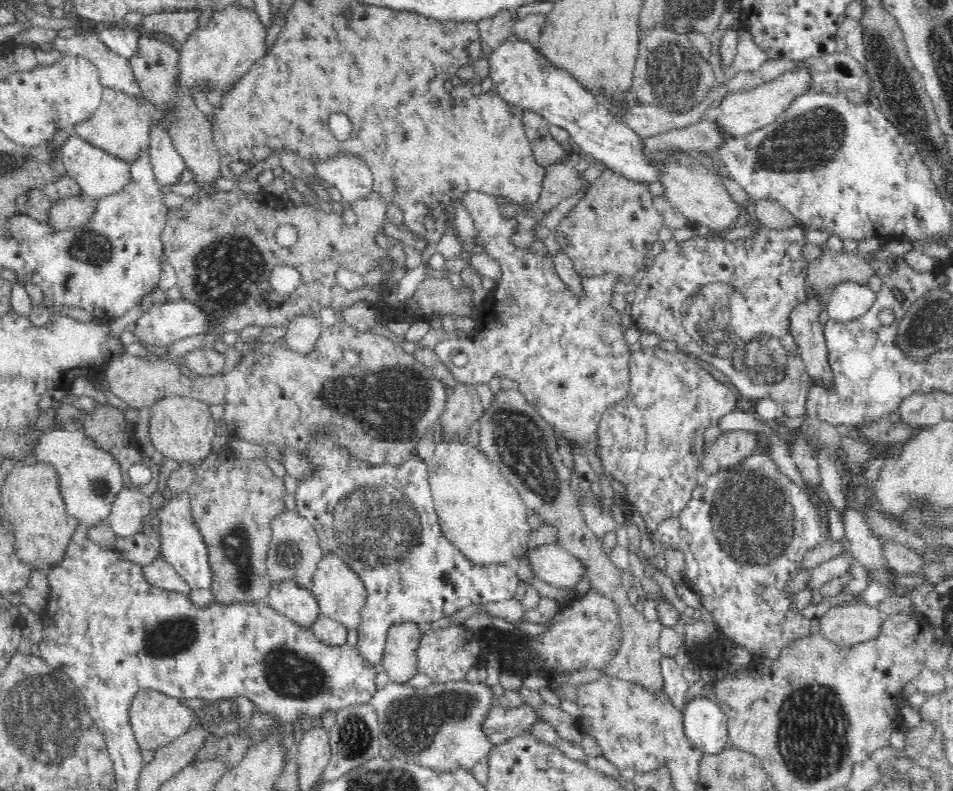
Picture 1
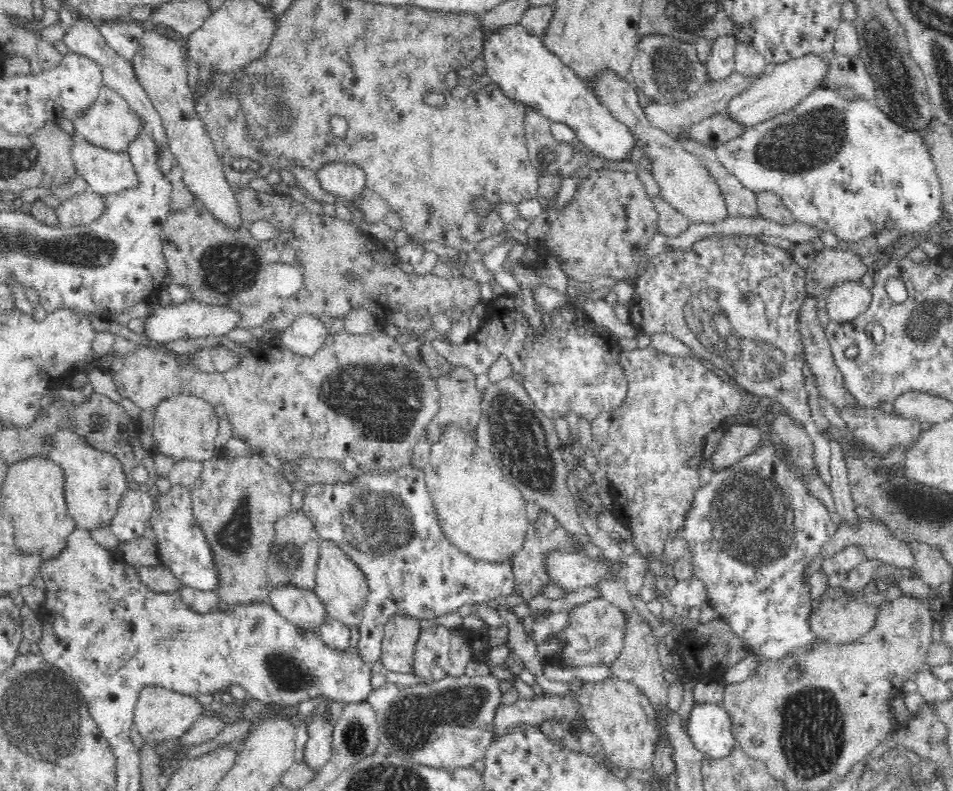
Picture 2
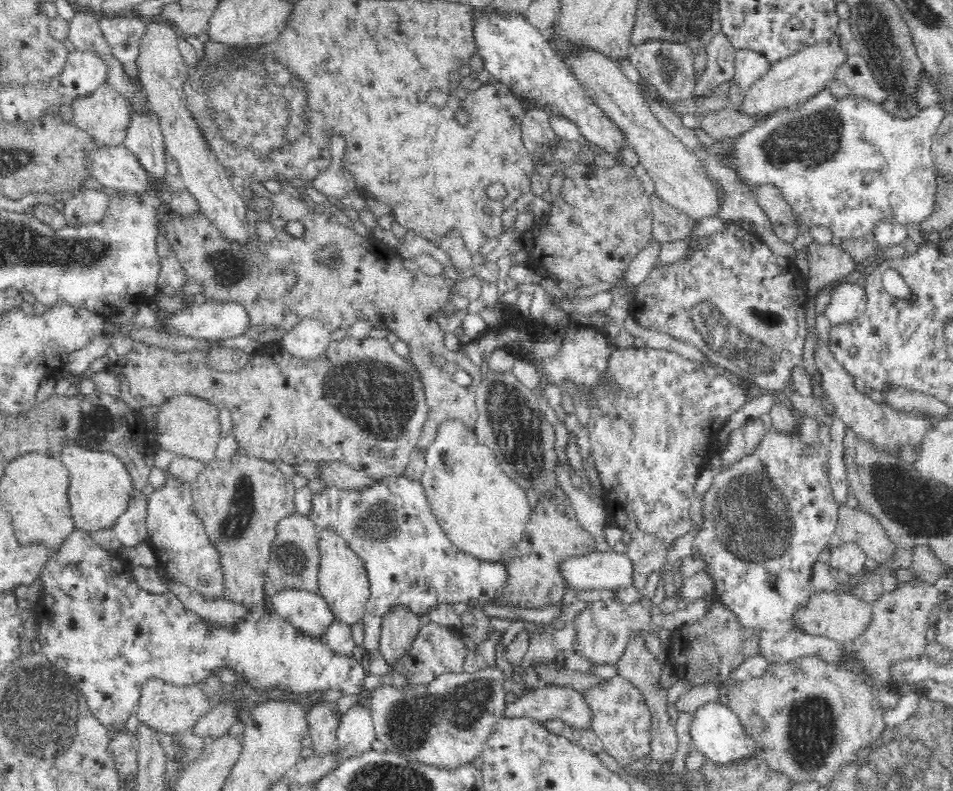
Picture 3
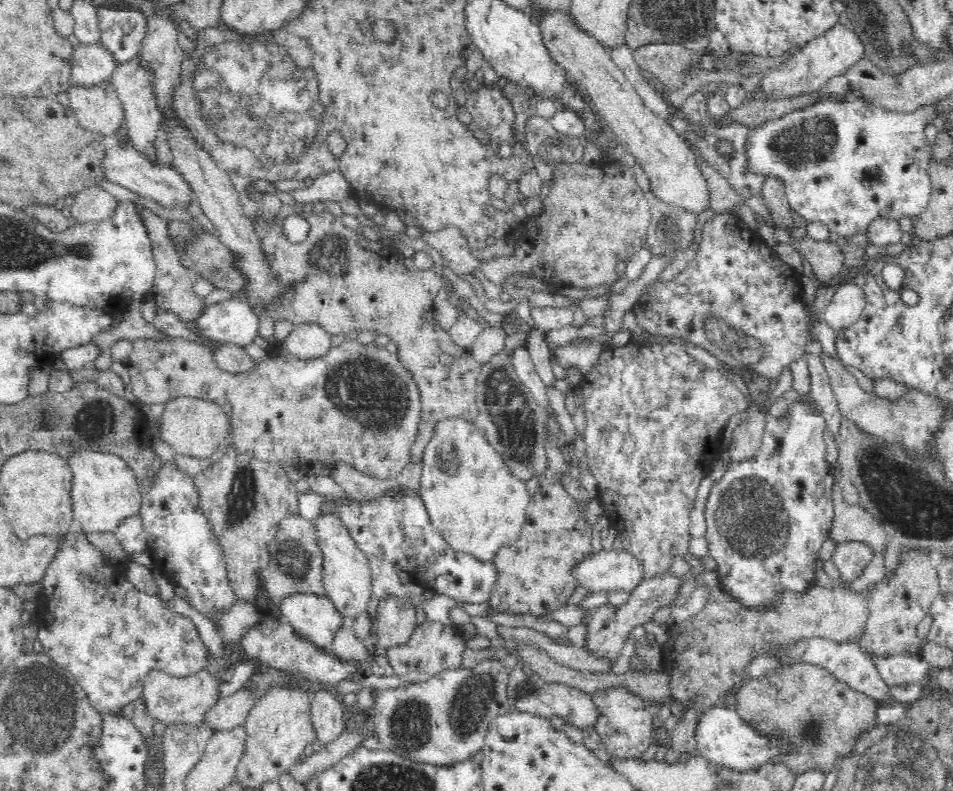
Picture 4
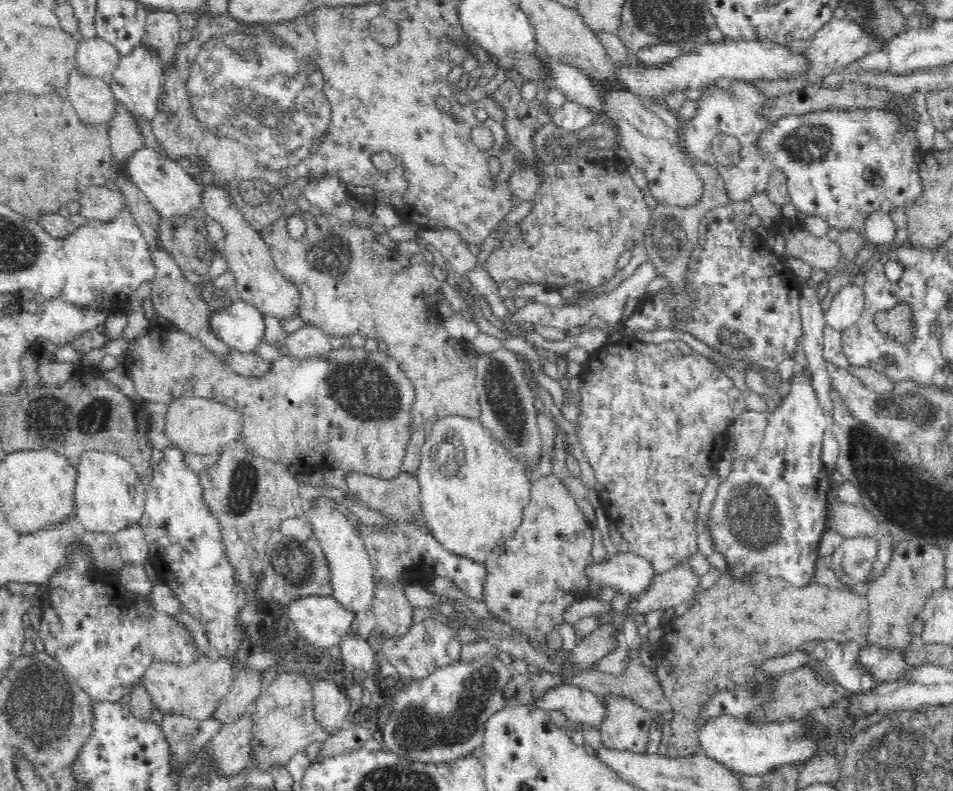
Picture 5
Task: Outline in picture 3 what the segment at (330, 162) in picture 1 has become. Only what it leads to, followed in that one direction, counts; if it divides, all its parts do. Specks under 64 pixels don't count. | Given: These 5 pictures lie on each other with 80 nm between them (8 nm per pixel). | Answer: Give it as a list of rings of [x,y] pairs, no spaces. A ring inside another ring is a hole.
[[[345,168],[324,170],[310,180],[310,186],[327,196],[328,200],[344,200],[348,192],[356,189],[351,174]]]

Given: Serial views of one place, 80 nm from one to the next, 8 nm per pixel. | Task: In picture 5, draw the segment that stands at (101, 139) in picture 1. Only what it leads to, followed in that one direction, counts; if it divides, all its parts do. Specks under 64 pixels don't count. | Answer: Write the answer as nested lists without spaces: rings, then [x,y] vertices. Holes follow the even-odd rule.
[[[76,66],[69,72],[65,89],[84,123],[106,125],[114,116],[116,97],[105,78],[81,74]]]

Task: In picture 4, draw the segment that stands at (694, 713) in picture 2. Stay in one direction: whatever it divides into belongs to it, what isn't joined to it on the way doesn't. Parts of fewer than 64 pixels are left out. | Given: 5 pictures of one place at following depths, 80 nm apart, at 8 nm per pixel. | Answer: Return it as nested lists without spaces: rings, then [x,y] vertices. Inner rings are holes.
[[[712,706],[698,720],[695,732],[696,748],[700,755],[721,767],[728,767],[738,772],[758,770],[766,764],[779,762],[780,758],[794,754],[794,741],[780,737],[780,733],[764,733],[754,729],[736,711],[728,711]]]

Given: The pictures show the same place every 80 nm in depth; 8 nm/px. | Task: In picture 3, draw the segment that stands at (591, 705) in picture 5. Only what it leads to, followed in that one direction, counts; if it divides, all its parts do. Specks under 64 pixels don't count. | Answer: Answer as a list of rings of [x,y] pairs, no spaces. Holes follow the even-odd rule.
[[[560,685],[538,686],[516,702],[507,704],[504,717],[532,717],[544,723],[548,719],[562,718],[568,725],[588,729],[593,713],[583,693],[563,689]]]

